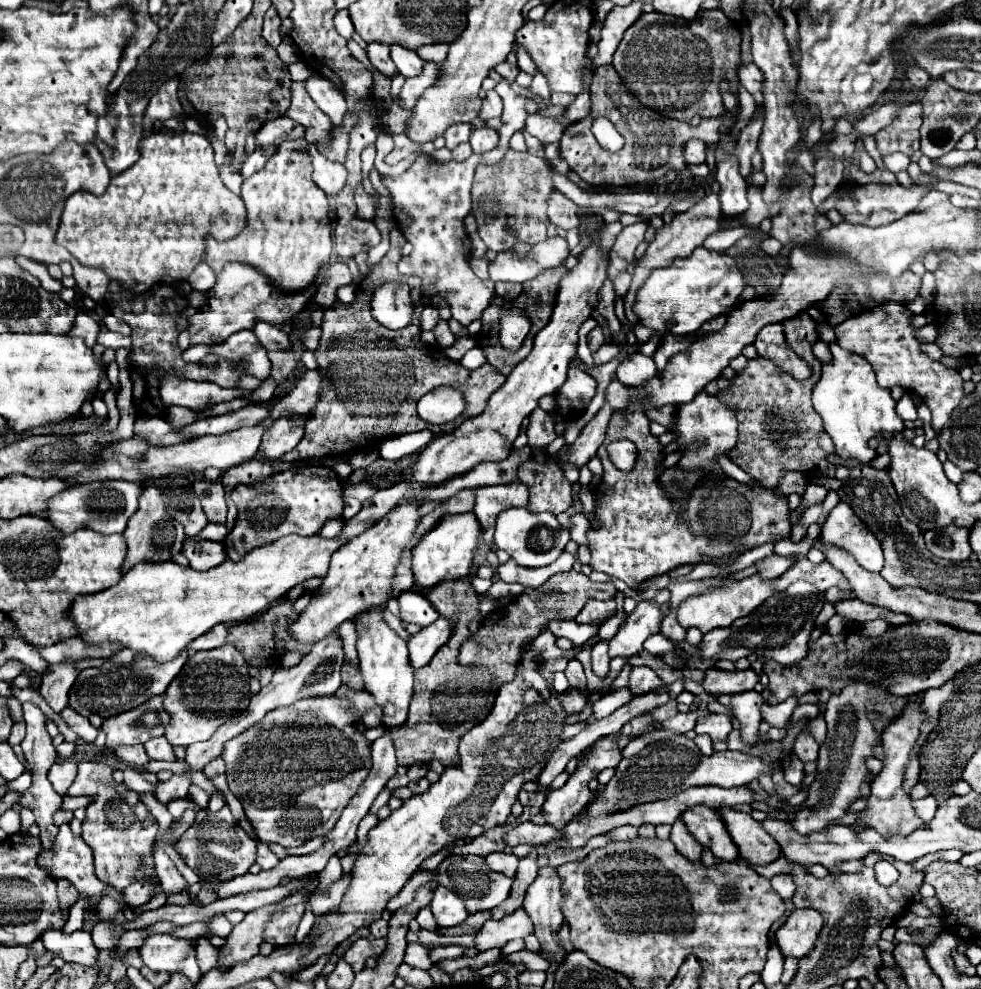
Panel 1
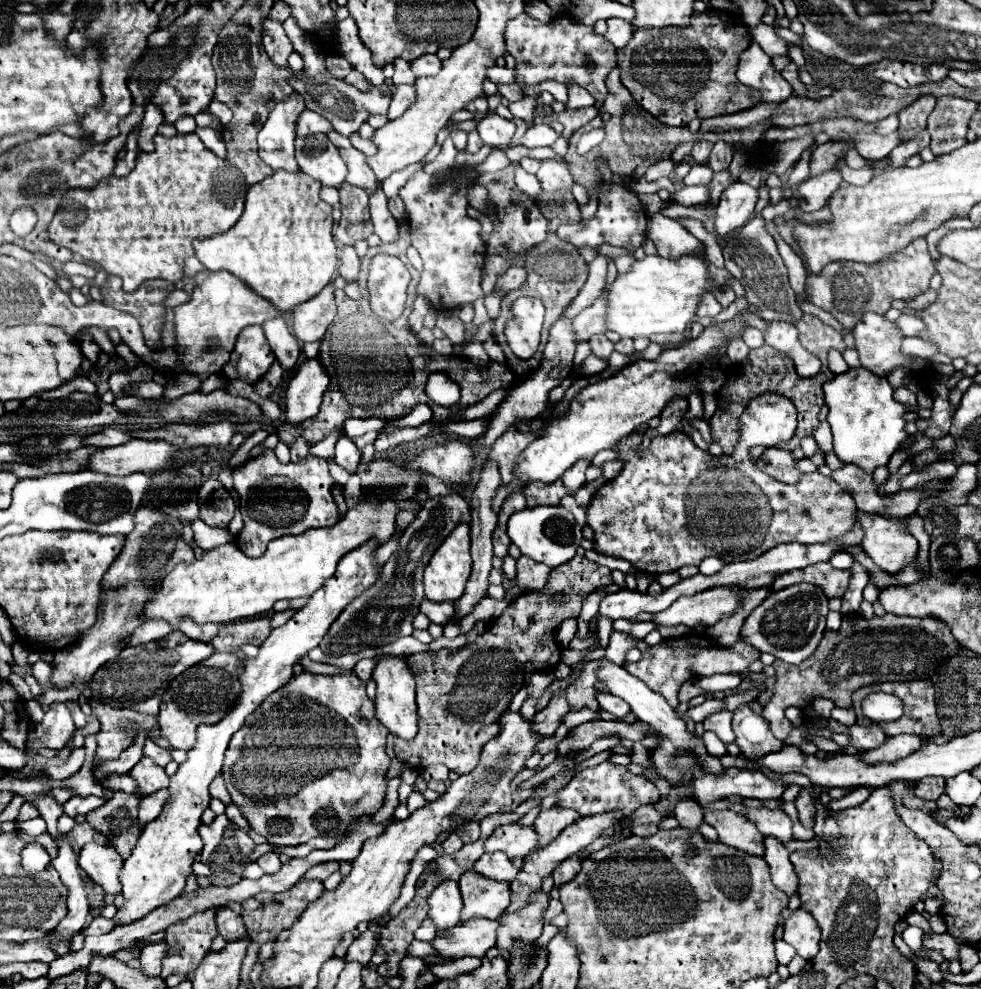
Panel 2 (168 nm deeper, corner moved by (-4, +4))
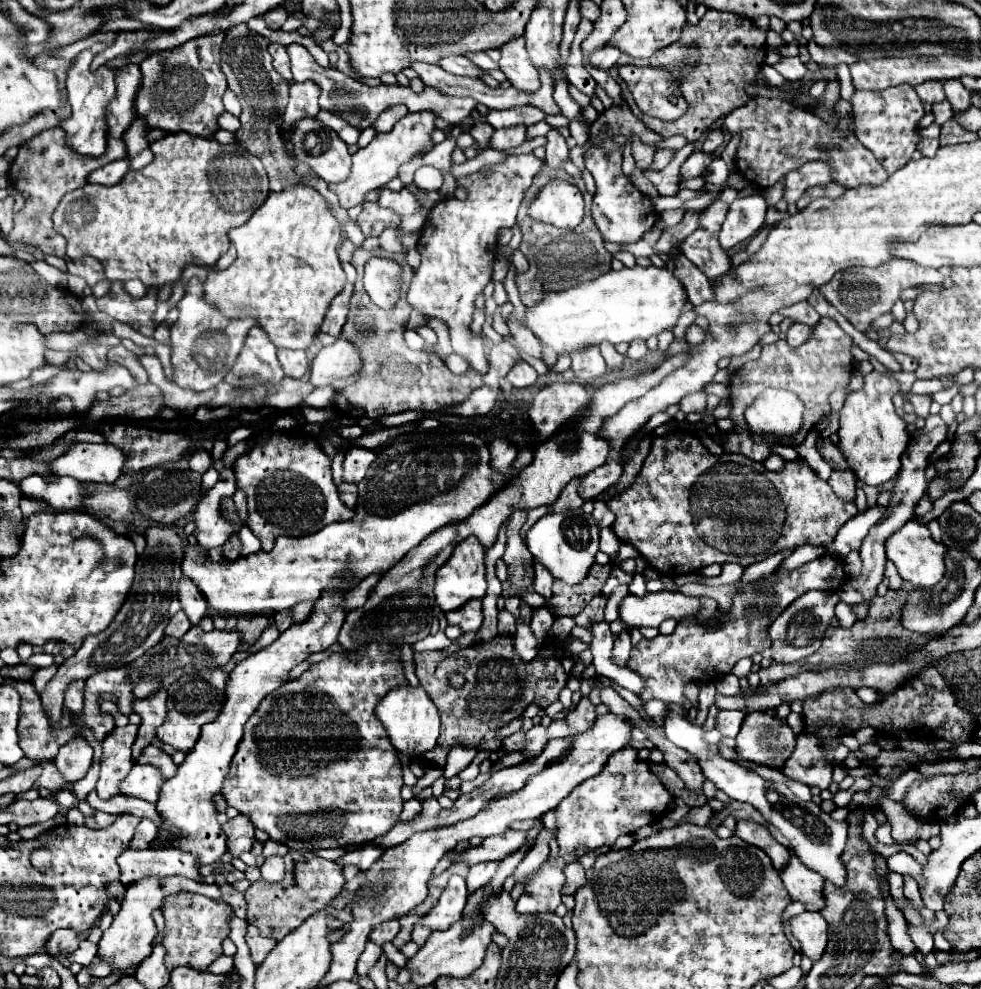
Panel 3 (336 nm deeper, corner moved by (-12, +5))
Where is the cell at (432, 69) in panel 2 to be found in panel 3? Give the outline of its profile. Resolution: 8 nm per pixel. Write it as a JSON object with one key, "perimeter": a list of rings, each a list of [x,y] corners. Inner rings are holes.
{"perimeter":[[[449,55],[445,59],[441,59],[441,67],[453,75],[465,75],[465,77],[481,77],[483,69],[477,67],[473,61],[469,61],[463,55]]]}

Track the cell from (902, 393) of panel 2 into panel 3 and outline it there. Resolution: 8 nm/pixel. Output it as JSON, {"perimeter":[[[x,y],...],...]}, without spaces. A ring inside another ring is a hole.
{"perimeter":[[[909,395],[911,397],[911,403],[913,403],[913,411],[919,419],[927,419],[929,417],[929,405],[931,405],[931,399],[927,395]]]}

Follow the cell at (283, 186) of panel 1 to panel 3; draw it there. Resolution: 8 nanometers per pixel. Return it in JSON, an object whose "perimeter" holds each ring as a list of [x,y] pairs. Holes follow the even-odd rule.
{"perimeter":[[[291,185],[281,193],[271,193],[245,225],[229,231],[229,239],[237,247],[239,257],[229,269],[213,271],[207,277],[203,285],[205,301],[217,307],[231,321],[241,317],[255,319],[277,349],[307,351],[325,319],[331,299],[339,295],[347,281],[337,257],[337,247],[341,245],[341,223],[331,215],[327,201],[307,185]]]}

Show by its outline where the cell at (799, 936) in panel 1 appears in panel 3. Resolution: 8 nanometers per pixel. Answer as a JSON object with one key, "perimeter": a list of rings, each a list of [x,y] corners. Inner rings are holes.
{"perimeter":[[[801,913],[789,921],[791,933],[801,943],[801,953],[811,961],[819,961],[827,945],[827,921],[821,913]]]}

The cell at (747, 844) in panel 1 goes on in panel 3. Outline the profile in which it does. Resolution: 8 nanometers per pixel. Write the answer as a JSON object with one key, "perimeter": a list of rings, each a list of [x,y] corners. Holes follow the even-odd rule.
{"perimeter":[[[791,855],[787,867],[781,871],[781,879],[793,901],[801,901],[807,911],[823,909],[825,879],[819,873],[807,869],[803,863],[799,863],[799,859],[795,855]]]}

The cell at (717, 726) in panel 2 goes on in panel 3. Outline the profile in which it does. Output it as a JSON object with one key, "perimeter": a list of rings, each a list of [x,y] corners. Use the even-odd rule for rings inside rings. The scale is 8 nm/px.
{"perimeter":[[[719,711],[715,717],[715,729],[721,731],[721,735],[725,737],[737,737],[743,717],[743,711]]]}

